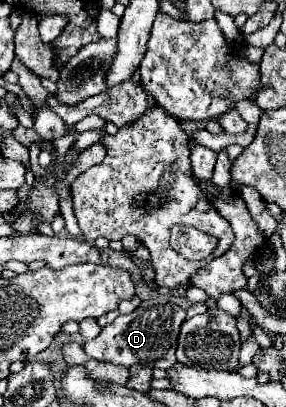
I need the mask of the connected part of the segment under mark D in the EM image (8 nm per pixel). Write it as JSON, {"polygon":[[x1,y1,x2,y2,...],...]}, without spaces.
{"polygon":[[156,296,140,302,140,306,126,316,118,316,112,324,102,328,102,332,94,340,86,340,84,352,90,358,106,360,122,366,142,364,150,368,170,368,176,360,178,346,178,330,186,320,186,310,178,306,178,302,170,296]]}

